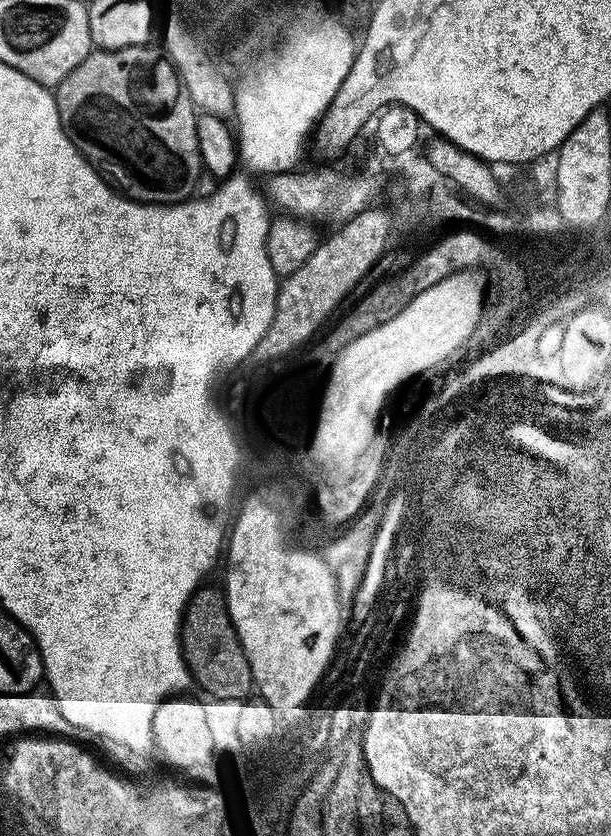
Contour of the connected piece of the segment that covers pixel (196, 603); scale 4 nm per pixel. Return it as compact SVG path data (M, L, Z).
M201 586L197 588L195 594L190 598L190 602L186 606L184 611L184 623L182 625L182 651L184 653L184 660L188 664L188 670L193 681L196 680L213 696L216 700L240 700L243 701L249 691L250 693L254 688L254 681L252 678L252 667L248 660L242 660L238 654L234 654L234 662L230 658L230 664L220 664L226 660L224 654L228 654L228 650L218 650L218 654L210 654L210 648L214 646L216 640L222 638L222 634L226 634L226 620L232 620L226 618L228 612L228 601L221 589L208 588L209 586Z

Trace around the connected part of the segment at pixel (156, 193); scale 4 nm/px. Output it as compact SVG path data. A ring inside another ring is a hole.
M135 44L129 48L90 51L87 58L78 66L74 66L74 70L70 70L70 74L66 74L66 78L62 78L62 82L56 85L54 89L56 105L58 106L58 118L62 122L65 132L68 133L72 145L84 155L85 160L93 165L97 172L107 177L123 195L146 204L183 204L184 201L193 199L195 183L198 182L202 171L198 130L196 129L198 109L193 104L190 94L182 87L181 78L175 65L163 51L160 53L158 49L152 47L148 44Z

